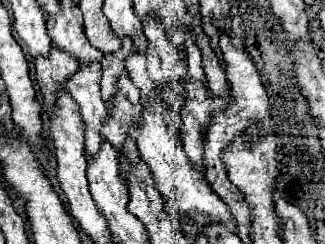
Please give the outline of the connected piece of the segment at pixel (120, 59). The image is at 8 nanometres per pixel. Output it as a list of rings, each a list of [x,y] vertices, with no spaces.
[[[122,38],[122,48],[114,54],[104,54],[102,58],[102,98],[108,104],[108,98],[112,96],[112,90],[116,90],[116,74],[120,74],[120,70],[124,70],[124,58],[132,54],[132,40],[130,38]]]

